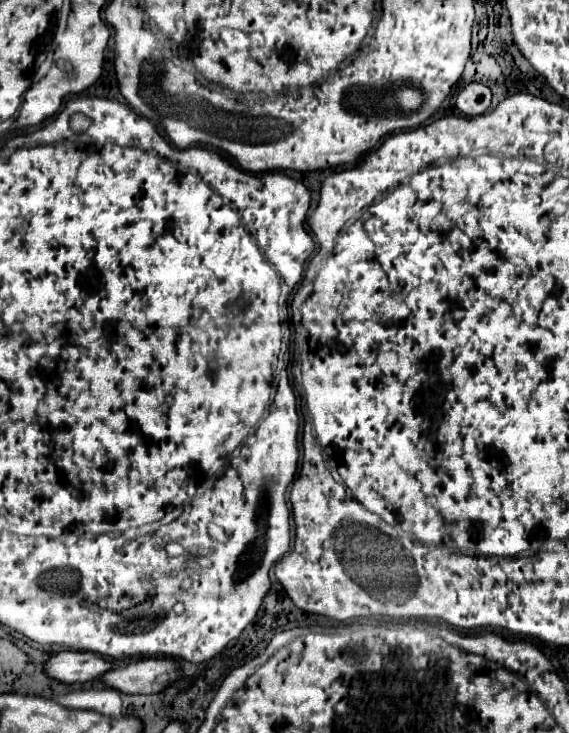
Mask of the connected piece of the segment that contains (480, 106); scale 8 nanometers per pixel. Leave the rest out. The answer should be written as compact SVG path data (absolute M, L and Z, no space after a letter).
M482 82L468 84L456 98L458 110L464 114L470 114L470 116L484 114L490 108L490 102L492 102L492 92Z

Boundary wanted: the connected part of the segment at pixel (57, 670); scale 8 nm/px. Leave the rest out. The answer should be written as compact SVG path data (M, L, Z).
M64 650L52 656L46 662L46 674L50 678L56 678L66 684L82 684L96 680L104 676L108 670L112 670L114 664L100 654L92 652L80 652L80 650Z

